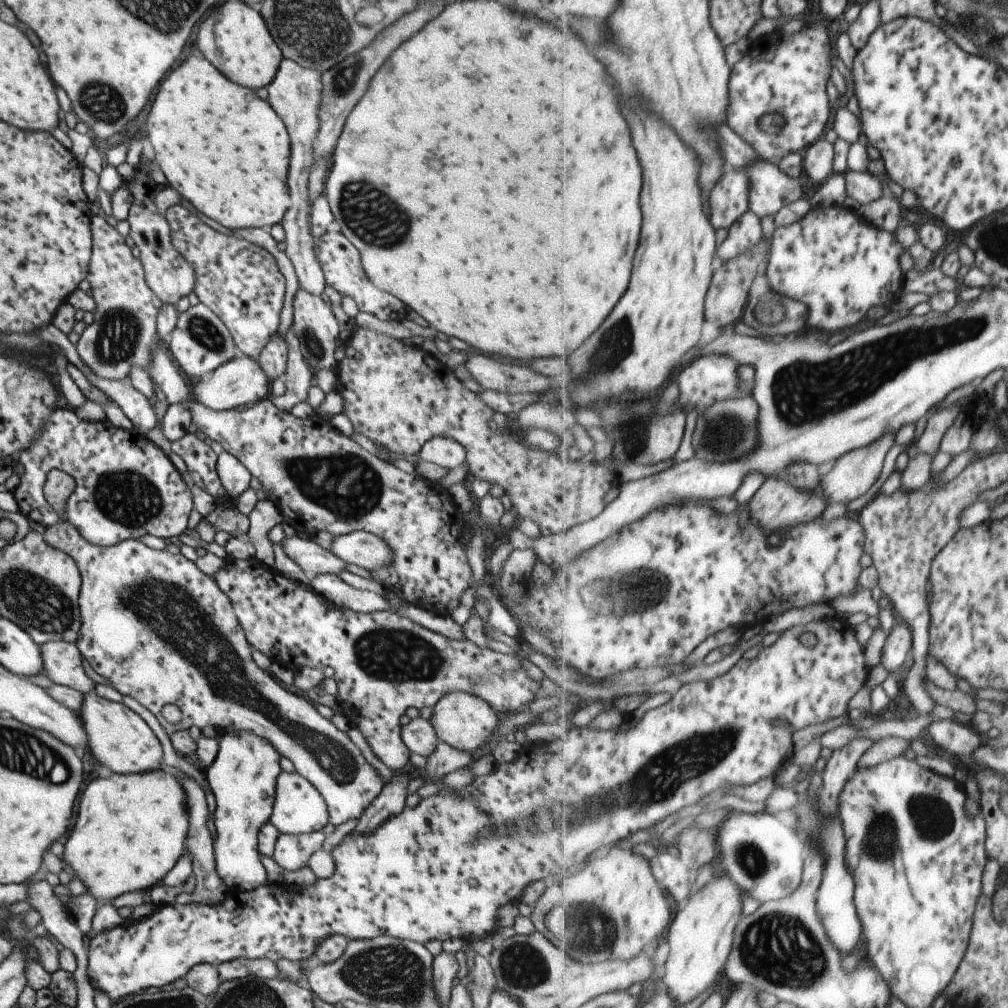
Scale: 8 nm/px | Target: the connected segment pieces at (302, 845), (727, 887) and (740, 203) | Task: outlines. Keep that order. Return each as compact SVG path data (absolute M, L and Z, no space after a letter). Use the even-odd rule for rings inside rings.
M321 830L299 836L280 833L274 842L270 858L283 870L297 870L306 864L315 850L322 848L323 837Z
M729 875L717 876L691 895L670 924L668 958L659 985L667 988L681 1004L687 1005L711 989L719 974L725 972L734 948L734 932L743 916L742 893L742 888Z
M729 169L722 180L711 191L709 208L711 224L718 231L734 225L739 217L750 210L750 186L753 182L743 171Z

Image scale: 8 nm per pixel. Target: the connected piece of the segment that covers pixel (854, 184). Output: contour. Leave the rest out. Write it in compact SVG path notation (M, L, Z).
M848 169L845 175L848 196L860 205L875 202L886 193L881 180L872 174Z

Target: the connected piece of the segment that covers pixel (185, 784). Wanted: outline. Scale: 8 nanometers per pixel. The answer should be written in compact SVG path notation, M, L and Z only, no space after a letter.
M170 769L170 770L174 771L173 775L175 775L178 778L178 781L182 784L182 787L184 788L184 791L186 794L186 800L185 800L184 804L185 804L187 812L188 812L188 831L187 831L187 836L185 837L185 840L184 840L184 849L187 849L187 852L190 854L191 862L192 862L192 873L193 873L193 876L195 876L195 888L194 888L193 892L191 892L191 894L179 893L175 898L175 903L179 903L182 905L188 905L189 903L191 903L191 904L203 903L204 905L209 905L209 906L221 904L224 900L224 895L226 894L228 887L224 883L222 883L222 880L217 876L217 873L215 870L213 842L207 832L207 816L208 816L207 814L208 814L208 812L207 812L207 805L205 804L204 792L201 789L201 787L198 786L198 784L196 784L193 780L191 780L187 776L183 775L180 772L176 772L175 770L172 770L172 769Z

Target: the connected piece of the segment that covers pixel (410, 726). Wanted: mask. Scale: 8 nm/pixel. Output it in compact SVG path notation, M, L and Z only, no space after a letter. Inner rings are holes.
M421 717L411 719L405 725L399 726L399 733L408 751L419 756L429 756L439 741L432 724Z

